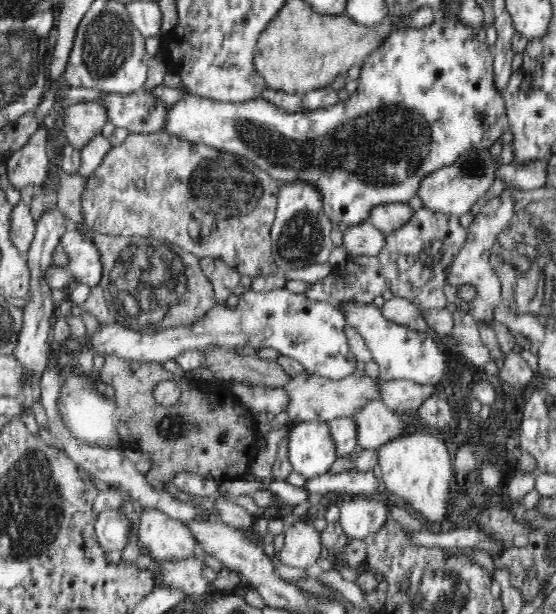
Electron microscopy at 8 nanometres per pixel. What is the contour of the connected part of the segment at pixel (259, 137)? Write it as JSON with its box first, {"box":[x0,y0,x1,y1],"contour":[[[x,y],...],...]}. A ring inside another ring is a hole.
{"box":[163,20,509,229],"contour":[[[446,20],[445,24],[431,24],[420,30],[405,29],[390,33],[381,48],[375,50],[361,62],[361,72],[358,79],[358,86],[355,92],[350,94],[347,100],[338,100],[329,108],[318,108],[312,111],[301,110],[291,114],[282,111],[273,103],[257,98],[247,102],[221,102],[211,101],[208,98],[189,95],[183,97],[179,102],[169,106],[164,118],[163,131],[172,136],[179,137],[184,141],[201,143],[212,146],[220,151],[244,156],[247,160],[254,162],[261,170],[274,176],[279,181],[279,186],[284,182],[295,179],[313,180],[317,183],[318,189],[322,191],[323,209],[331,222],[339,223],[341,229],[357,226],[369,220],[369,211],[380,204],[407,203],[410,198],[416,195],[416,189],[420,185],[420,179],[431,171],[451,166],[460,156],[475,148],[490,147],[497,139],[509,129],[508,116],[502,93],[494,85],[494,54],[486,41],[481,42],[473,28],[465,24],[455,23]],[[484,114],[485,118],[480,119],[479,115]]]}

